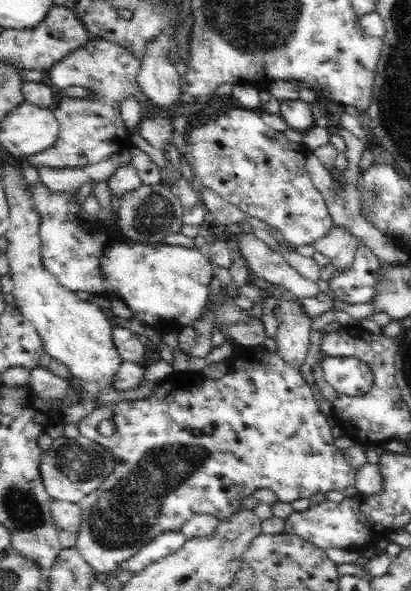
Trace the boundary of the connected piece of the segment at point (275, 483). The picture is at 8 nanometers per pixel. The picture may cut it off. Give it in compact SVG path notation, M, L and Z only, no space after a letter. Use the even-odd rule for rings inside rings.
M232 342L232 354L225 360L225 364L227 365L226 373L219 380L206 380L202 372L188 371L189 380L187 383L180 381L179 373L174 372L168 379L159 384L150 397L97 406L88 417L78 422L81 435L101 444L119 460L113 474L109 476L106 482L78 502L82 510L82 523L76 547L84 556L84 559L98 572L117 568L117 564L121 564L121 562L133 556L138 548L147 544L154 536L167 531L179 531L183 522L189 520L195 514L207 513L219 520L225 520L227 516L241 508L240 503L244 498L251 496L259 488L269 488L277 495L279 501L290 503L297 500L297 498L308 498L318 492L341 491L348 486L355 485L353 467L343 457L342 449L334 443L335 438L331 433L332 427L327 421L327 416L319 409L315 392L307 384L307 380L301 372L303 363L293 364L285 360L278 350L271 352L264 344L244 347ZM101 420L113 420L115 422L115 433L112 436L103 436L99 433L99 422Z

